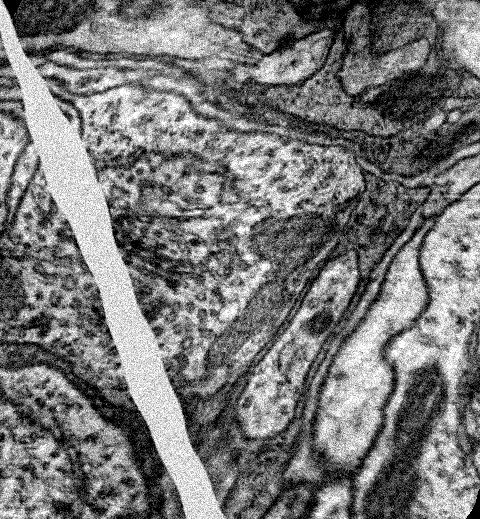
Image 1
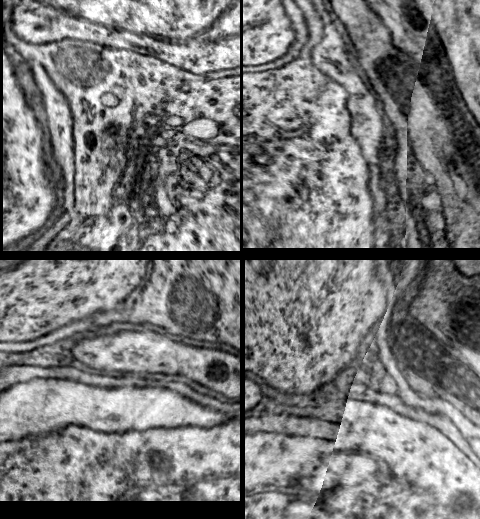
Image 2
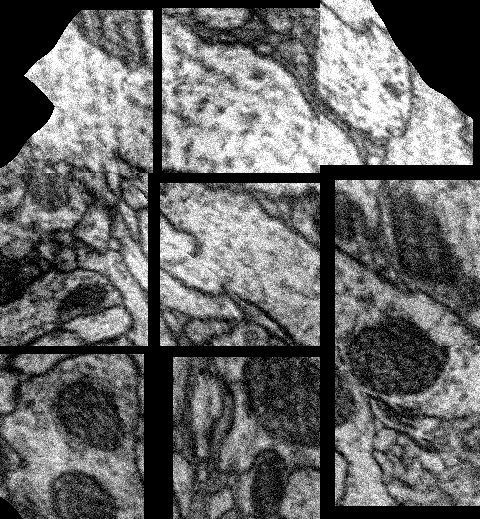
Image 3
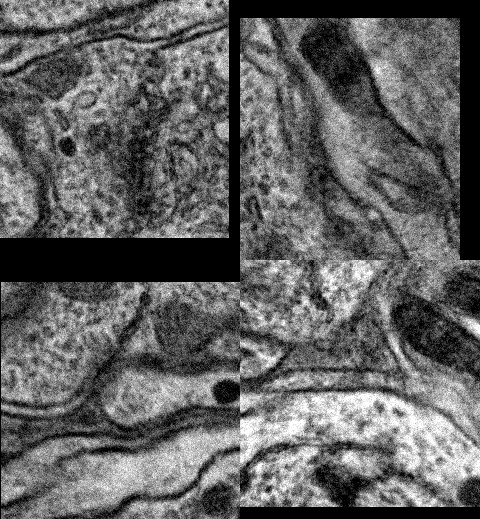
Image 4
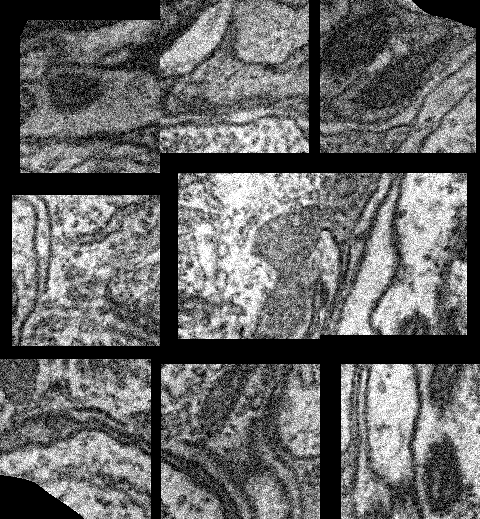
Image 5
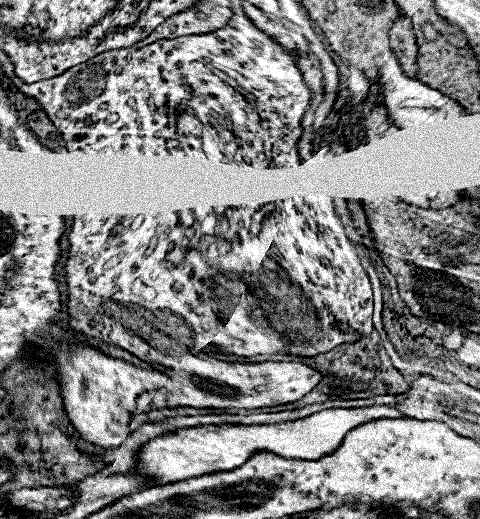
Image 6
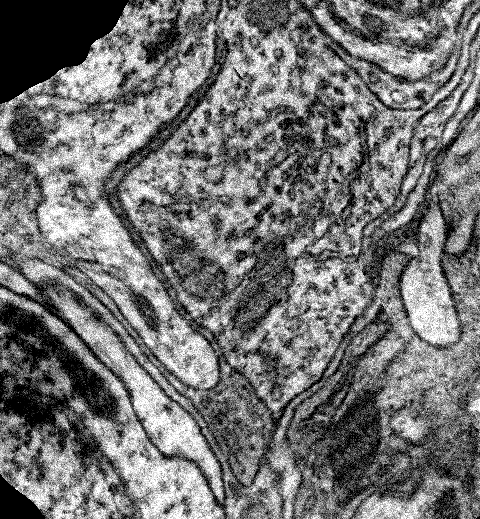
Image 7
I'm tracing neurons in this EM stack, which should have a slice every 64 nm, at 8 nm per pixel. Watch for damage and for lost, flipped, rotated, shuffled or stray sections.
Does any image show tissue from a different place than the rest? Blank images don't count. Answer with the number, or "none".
3

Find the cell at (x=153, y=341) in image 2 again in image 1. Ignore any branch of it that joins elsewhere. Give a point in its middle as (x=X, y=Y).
(x=265, y=402)

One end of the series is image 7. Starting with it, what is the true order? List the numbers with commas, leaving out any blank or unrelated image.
7, 6, 1, 5, 4, 2

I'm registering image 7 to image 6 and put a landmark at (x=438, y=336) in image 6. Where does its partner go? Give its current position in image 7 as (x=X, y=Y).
(x=313, y=487)

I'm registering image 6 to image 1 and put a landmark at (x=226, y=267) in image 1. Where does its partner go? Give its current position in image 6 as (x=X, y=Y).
(x=186, y=261)

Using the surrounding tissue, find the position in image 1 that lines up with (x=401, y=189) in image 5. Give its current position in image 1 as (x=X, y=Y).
(x=427, y=240)

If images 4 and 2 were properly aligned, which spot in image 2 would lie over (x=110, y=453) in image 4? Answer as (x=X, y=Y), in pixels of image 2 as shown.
(x=64, y=382)

